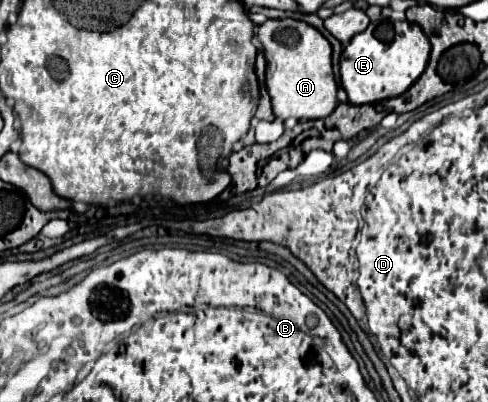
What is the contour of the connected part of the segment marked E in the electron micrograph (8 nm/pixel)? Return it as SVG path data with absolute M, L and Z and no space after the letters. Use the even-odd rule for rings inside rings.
M381 18L369 24L361 34L343 48L341 54L341 84L349 94L351 104L371 104L403 94L425 70L431 44L417 24L393 22Z

